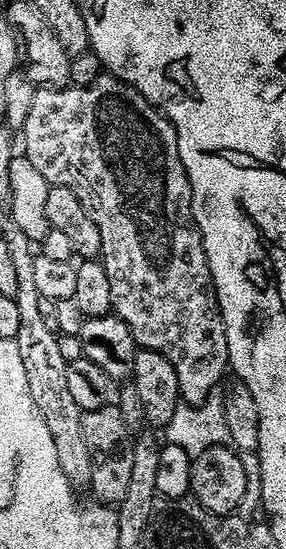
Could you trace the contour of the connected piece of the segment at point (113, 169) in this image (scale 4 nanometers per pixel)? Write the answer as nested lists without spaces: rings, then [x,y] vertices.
[[[103,73],[98,76],[96,81],[92,81],[90,87],[39,86],[32,97],[32,110],[28,112],[28,121],[24,121],[24,125],[20,128],[20,139],[21,135],[23,141],[26,142],[24,157],[28,161],[32,161],[32,165],[36,165],[39,173],[53,186],[72,189],[72,193],[76,193],[76,197],[80,197],[80,201],[86,212],[92,217],[92,221],[96,221],[96,225],[100,229],[100,245],[102,246],[100,262],[108,273],[108,286],[112,288],[113,314],[119,315],[126,322],[134,342],[139,348],[164,353],[164,357],[168,357],[168,361],[172,361],[172,369],[176,369],[176,381],[180,381],[181,402],[199,407],[207,397],[215,394],[217,387],[214,386],[218,382],[220,382],[219,384],[223,382],[222,374],[227,374],[230,358],[224,333],[224,321],[218,308],[218,298],[214,295],[214,282],[208,269],[202,234],[190,208],[190,182],[186,176],[184,165],[180,161],[174,126],[135,87],[129,87],[123,79],[118,79],[112,74]]]

